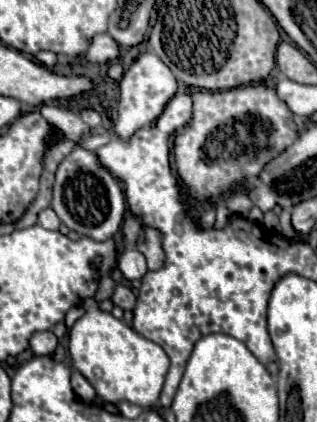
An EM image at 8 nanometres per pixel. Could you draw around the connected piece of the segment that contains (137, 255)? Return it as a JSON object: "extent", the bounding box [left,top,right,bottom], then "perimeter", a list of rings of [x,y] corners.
{"extent":[118,249,148,281],"perimeter":[[[126,249],[126,251],[122,251],[120,257],[118,257],[118,269],[122,271],[122,275],[124,275],[128,281],[142,279],[144,273],[148,271],[148,267],[146,267],[146,257],[144,257],[138,249]]]}

